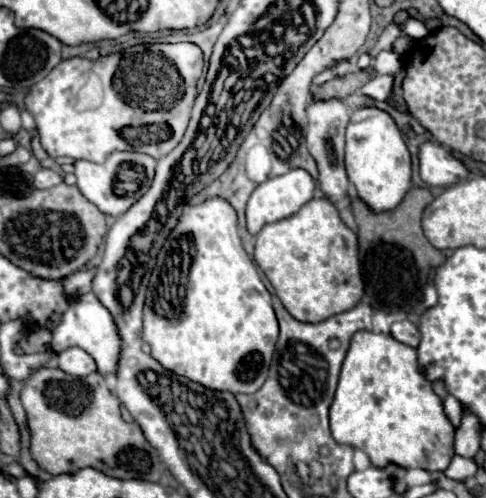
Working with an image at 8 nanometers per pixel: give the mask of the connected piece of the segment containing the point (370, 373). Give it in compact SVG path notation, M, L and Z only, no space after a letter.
M358 331L352 337L330 407L330 431L336 443L362 449L376 467L394 463L404 469L420 467L426 471L446 471L454 457L454 425L444 413L444 401L426 379L426 369L420 365L416 349L396 341L392 335Z

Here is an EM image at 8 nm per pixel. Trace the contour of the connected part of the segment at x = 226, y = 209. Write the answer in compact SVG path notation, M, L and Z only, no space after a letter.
M210 199L202 205L186 205L172 237L158 253L156 267L144 305L144 341L152 347L152 357L168 371L188 377L214 391L256 393L268 377L268 367L276 346L276 315L272 297L264 287L254 261L242 247L238 219L224 199Z

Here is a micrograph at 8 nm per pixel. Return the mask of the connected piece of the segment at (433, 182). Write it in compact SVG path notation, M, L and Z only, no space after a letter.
M426 141L420 147L420 177L428 187L450 187L468 179L468 169L440 143Z

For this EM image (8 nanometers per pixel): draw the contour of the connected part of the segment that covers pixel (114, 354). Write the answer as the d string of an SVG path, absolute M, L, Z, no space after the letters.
M94 293L80 295L76 301L72 301L68 311L64 313L60 325L52 331L52 349L56 353L70 349L70 345L76 345L76 347L88 351L92 355L92 359L96 361L100 375L116 375L118 373L118 359L120 359L120 351L122 351L122 337L118 333L114 317L96 299Z

